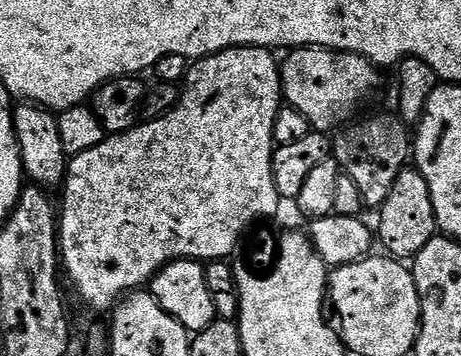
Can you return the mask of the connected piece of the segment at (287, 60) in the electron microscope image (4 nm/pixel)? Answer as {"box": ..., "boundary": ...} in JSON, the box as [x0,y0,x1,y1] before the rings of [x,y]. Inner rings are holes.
{"box":[282,48,380,134],"boundary":[[[297,48],[282,57],[283,99],[290,107],[297,109],[310,122],[312,129],[324,134],[336,131],[379,88],[380,69],[363,56],[352,52],[335,52],[332,48]]]}

